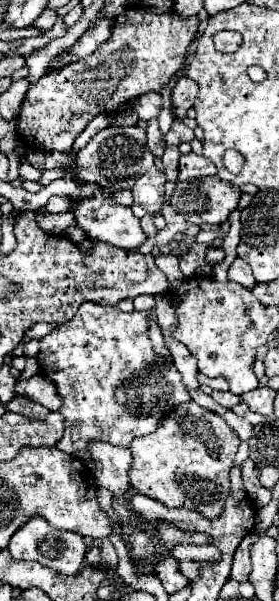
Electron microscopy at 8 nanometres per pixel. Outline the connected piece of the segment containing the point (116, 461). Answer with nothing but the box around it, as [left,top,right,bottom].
[89,443,133,497]

